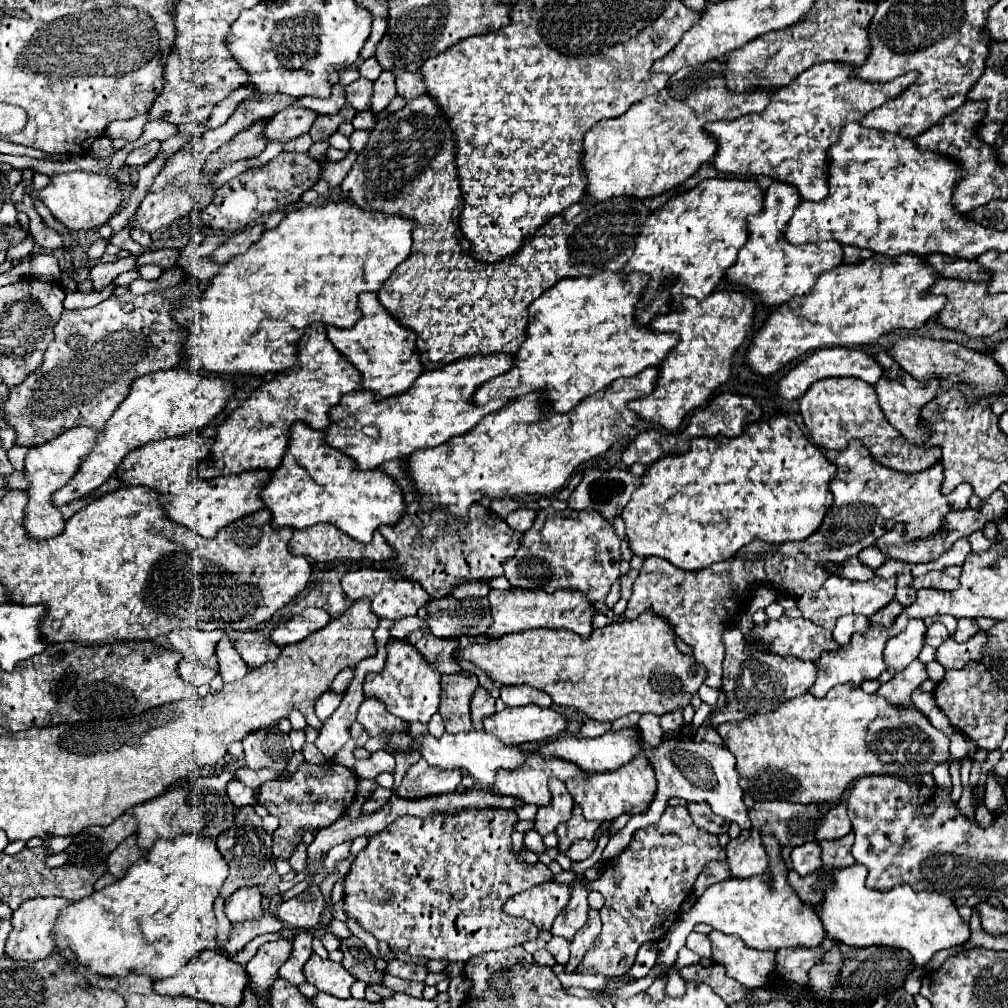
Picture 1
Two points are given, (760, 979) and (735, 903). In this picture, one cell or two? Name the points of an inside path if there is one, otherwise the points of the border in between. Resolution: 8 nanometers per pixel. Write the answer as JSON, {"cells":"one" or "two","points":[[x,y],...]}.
{"cells":"two","points":[[713,930],[721,931],[726,935],[735,935],[737,938],[740,938],[745,943],[745,946],[751,947],[753,950],[770,950],[775,952]]}

